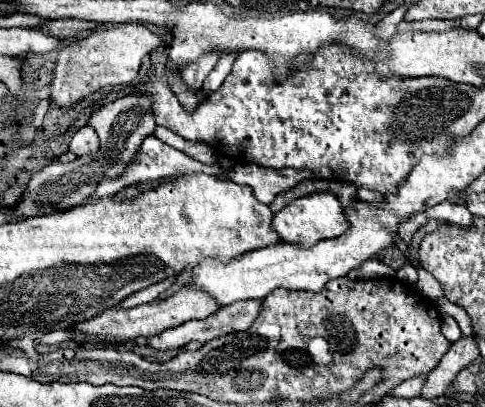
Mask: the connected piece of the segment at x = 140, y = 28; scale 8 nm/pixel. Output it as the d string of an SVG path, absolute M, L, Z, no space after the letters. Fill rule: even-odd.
M117 23L107 29L95 29L95 33L85 39L75 39L59 51L55 77L49 85L51 103L55 103L59 109L71 109L75 103L101 91L103 87L129 85L137 77L143 57L161 43L163 37L149 31L149 27L143 23Z

